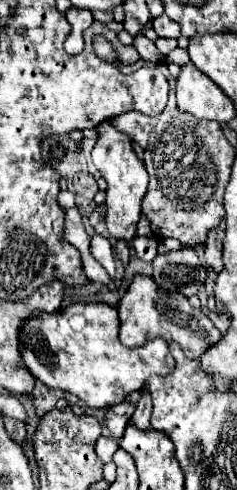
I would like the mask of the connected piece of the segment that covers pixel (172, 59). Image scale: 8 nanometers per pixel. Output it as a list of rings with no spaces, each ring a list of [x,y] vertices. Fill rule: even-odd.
[[[176,47],[174,51],[168,53],[166,61],[168,61],[168,63],[176,63],[176,65],[186,65],[186,63],[190,63],[190,57],[188,57],[188,51],[186,51],[186,49]]]

